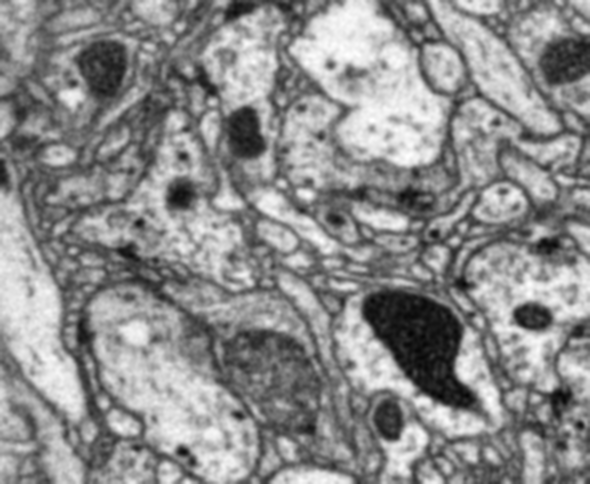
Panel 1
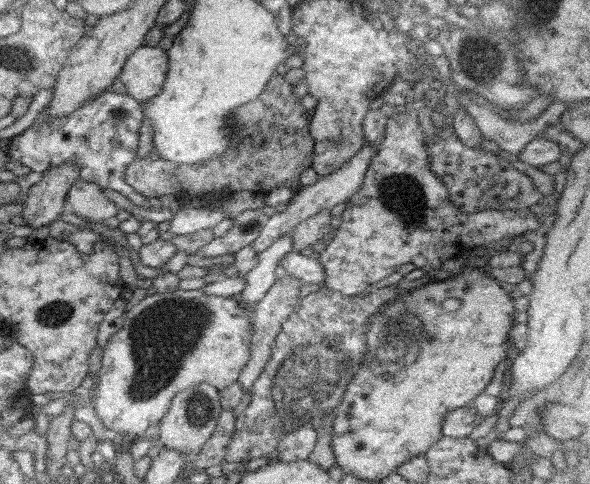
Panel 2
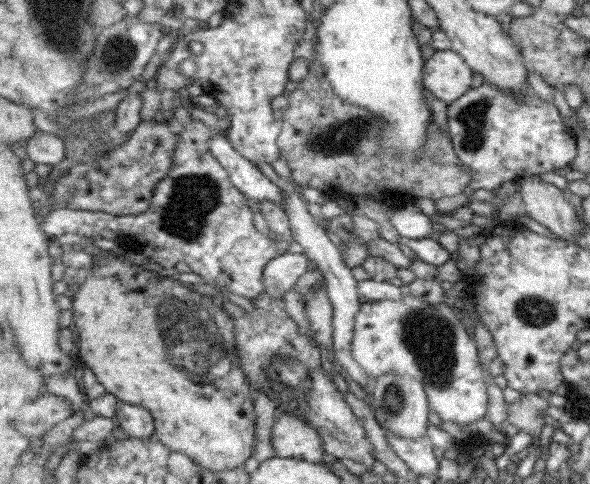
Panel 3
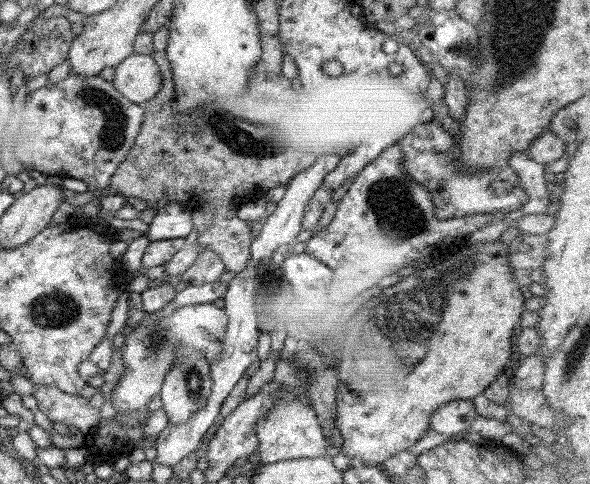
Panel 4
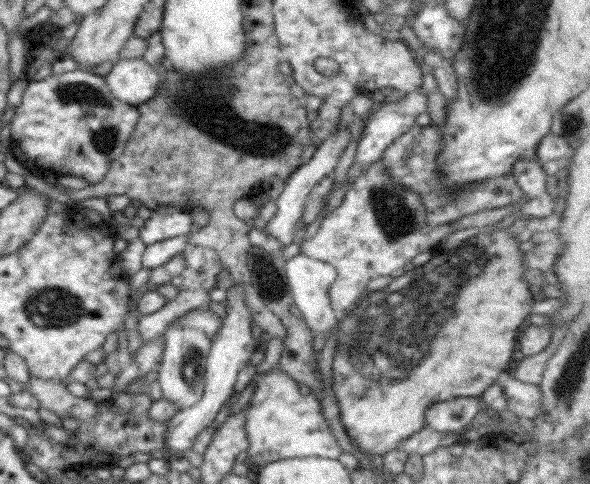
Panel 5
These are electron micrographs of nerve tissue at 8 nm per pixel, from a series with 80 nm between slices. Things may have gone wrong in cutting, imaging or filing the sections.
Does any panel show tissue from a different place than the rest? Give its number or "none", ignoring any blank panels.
none

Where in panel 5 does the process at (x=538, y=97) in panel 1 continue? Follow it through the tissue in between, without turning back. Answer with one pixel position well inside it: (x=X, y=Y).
(x=102, y=35)

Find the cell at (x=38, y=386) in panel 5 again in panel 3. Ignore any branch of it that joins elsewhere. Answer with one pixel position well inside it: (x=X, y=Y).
(x=526, y=415)

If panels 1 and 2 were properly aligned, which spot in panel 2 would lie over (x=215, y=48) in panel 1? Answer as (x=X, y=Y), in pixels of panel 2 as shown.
(x=374, y=48)

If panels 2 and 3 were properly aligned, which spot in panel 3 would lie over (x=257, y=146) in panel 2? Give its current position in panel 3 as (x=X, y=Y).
(x=332, y=146)

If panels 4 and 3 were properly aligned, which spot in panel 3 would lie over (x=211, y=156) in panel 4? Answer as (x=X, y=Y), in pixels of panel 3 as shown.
(x=378, y=156)

